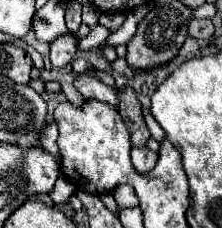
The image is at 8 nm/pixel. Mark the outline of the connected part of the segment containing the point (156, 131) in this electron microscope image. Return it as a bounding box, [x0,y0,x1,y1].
[144,110,165,143]

